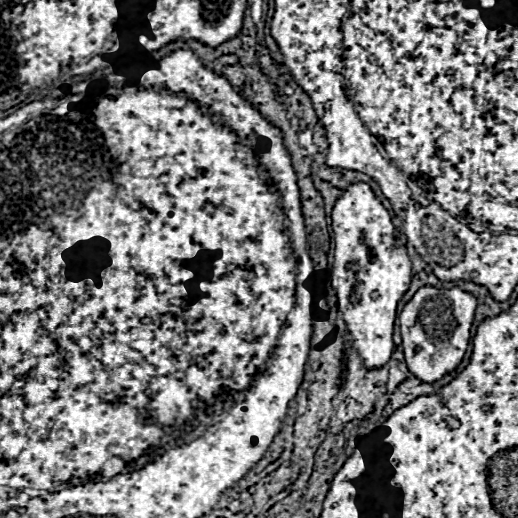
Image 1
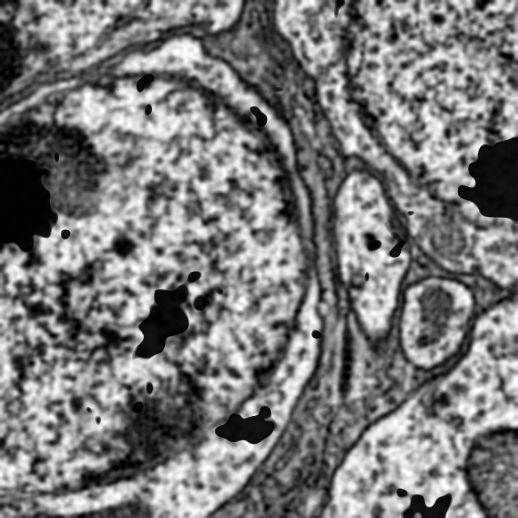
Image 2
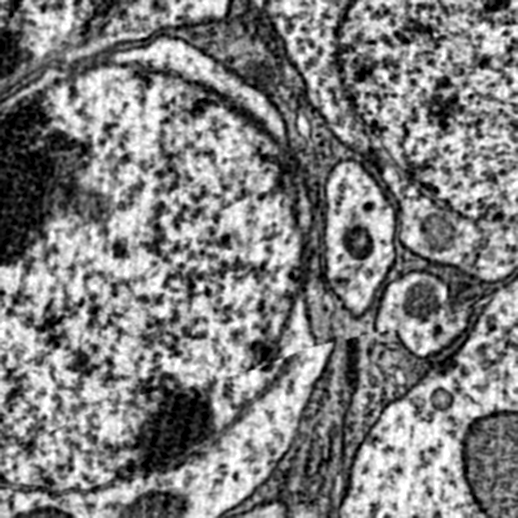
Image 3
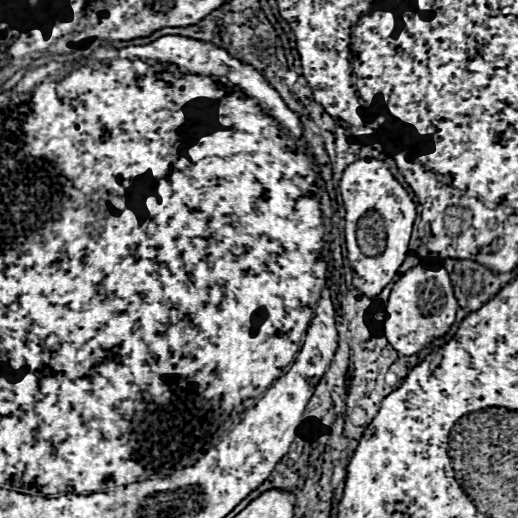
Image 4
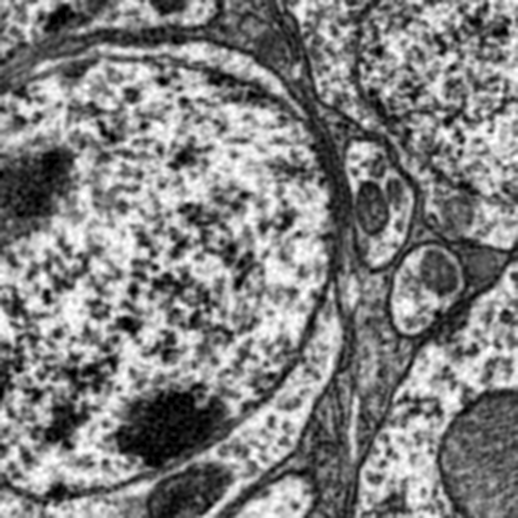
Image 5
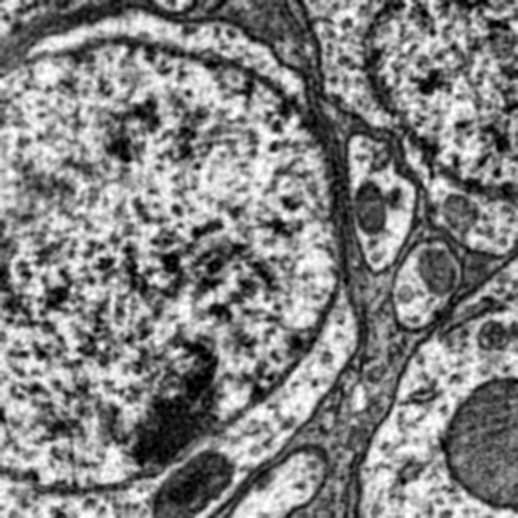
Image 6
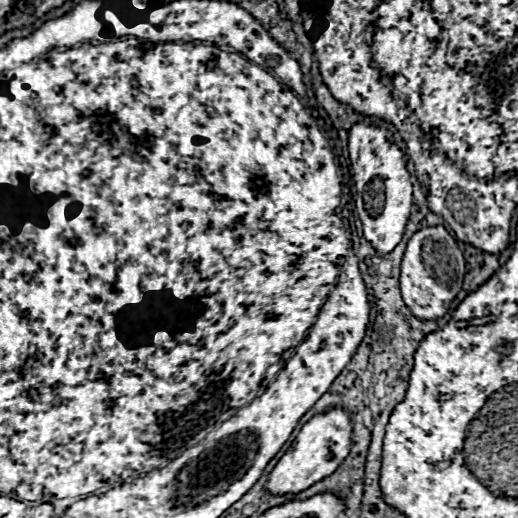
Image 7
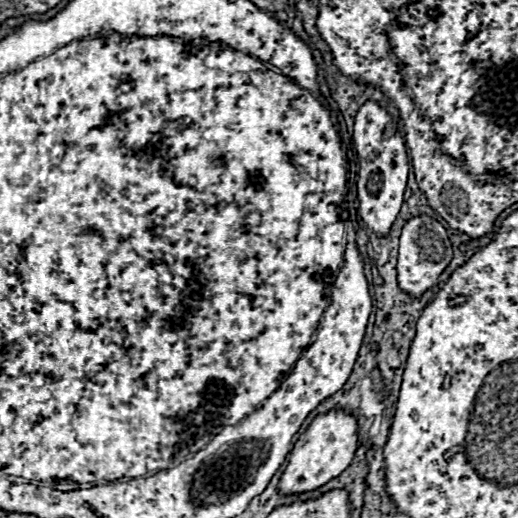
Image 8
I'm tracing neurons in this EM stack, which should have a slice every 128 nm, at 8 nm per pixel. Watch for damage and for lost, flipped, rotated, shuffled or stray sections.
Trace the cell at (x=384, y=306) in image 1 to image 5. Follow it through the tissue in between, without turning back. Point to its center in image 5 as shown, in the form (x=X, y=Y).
(x=368, y=164)

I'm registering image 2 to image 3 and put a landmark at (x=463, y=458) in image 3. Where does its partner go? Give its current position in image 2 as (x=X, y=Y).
(x=455, y=459)

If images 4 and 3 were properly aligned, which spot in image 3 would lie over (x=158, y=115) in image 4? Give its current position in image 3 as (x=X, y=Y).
(x=160, y=119)

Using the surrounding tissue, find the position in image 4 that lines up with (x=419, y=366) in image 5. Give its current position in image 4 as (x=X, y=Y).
(x=412, y=372)

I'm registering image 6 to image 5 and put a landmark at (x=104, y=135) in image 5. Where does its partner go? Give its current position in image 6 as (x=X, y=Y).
(x=106, y=136)

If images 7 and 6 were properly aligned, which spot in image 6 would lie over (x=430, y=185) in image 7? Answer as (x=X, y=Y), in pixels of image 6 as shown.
(x=432, y=187)

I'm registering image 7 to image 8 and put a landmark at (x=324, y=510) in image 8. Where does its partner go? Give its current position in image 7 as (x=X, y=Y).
(x=333, y=490)

